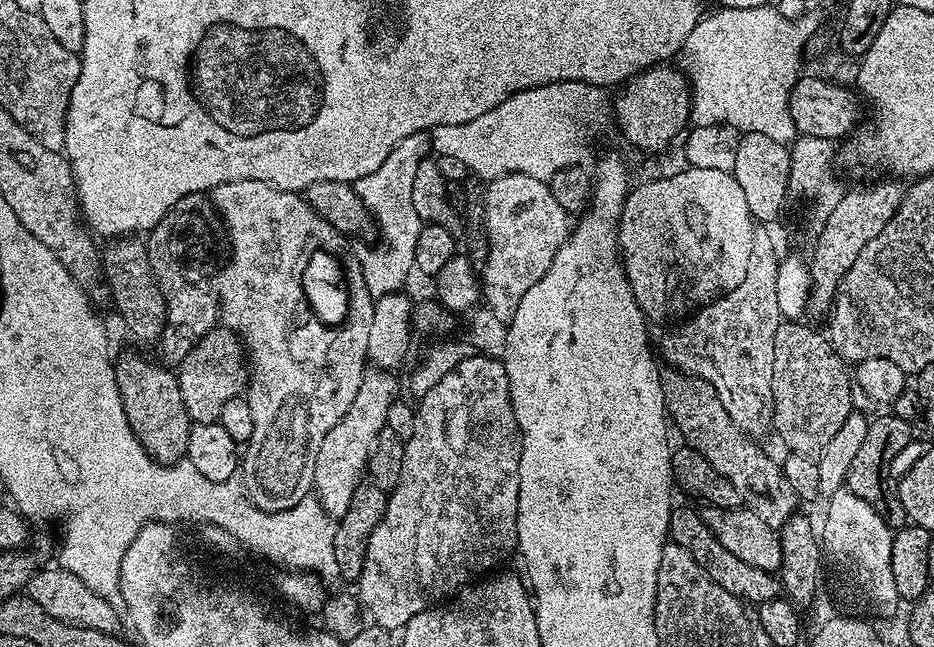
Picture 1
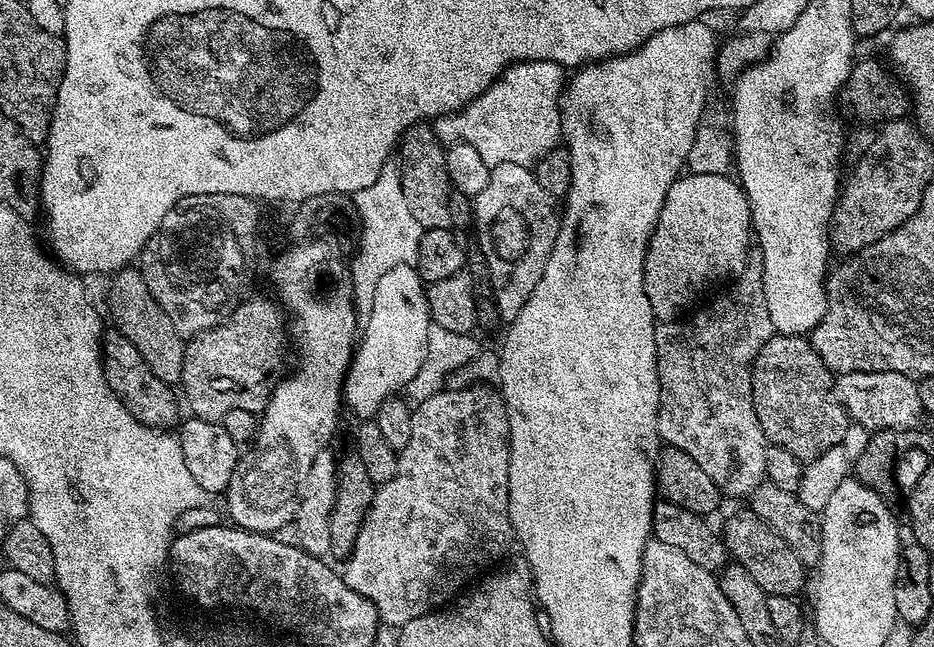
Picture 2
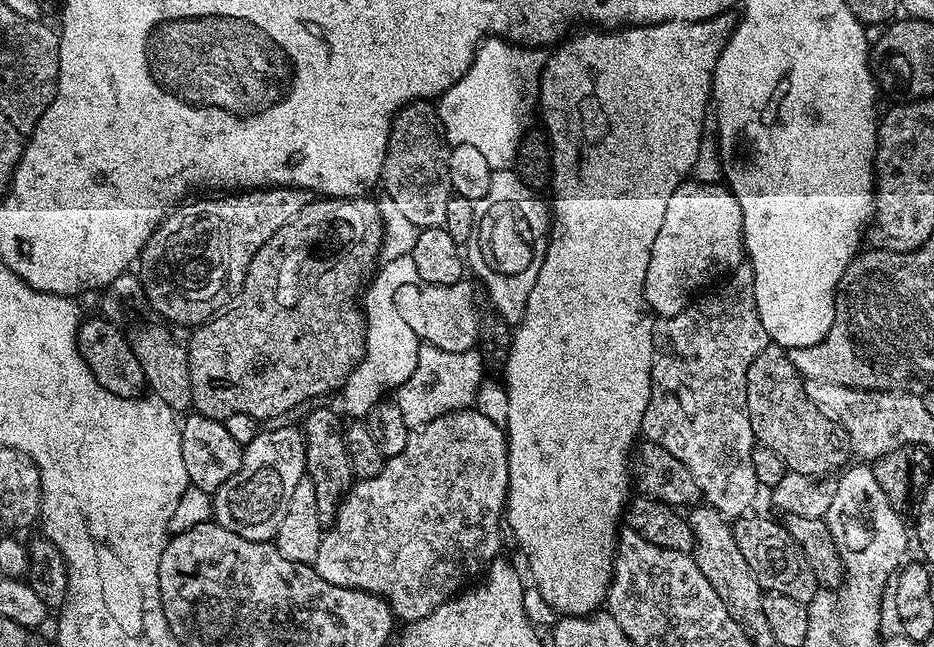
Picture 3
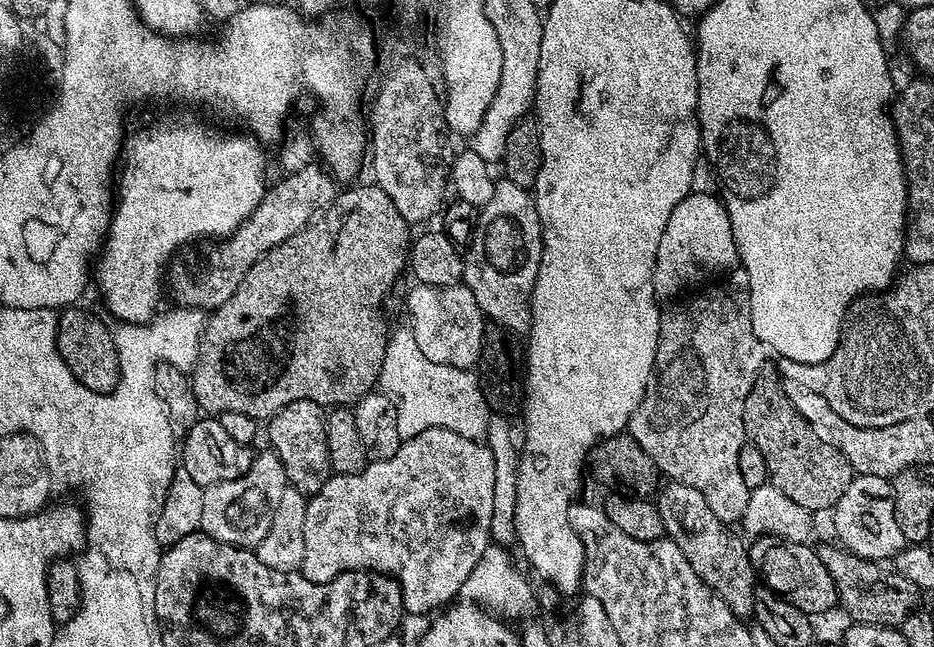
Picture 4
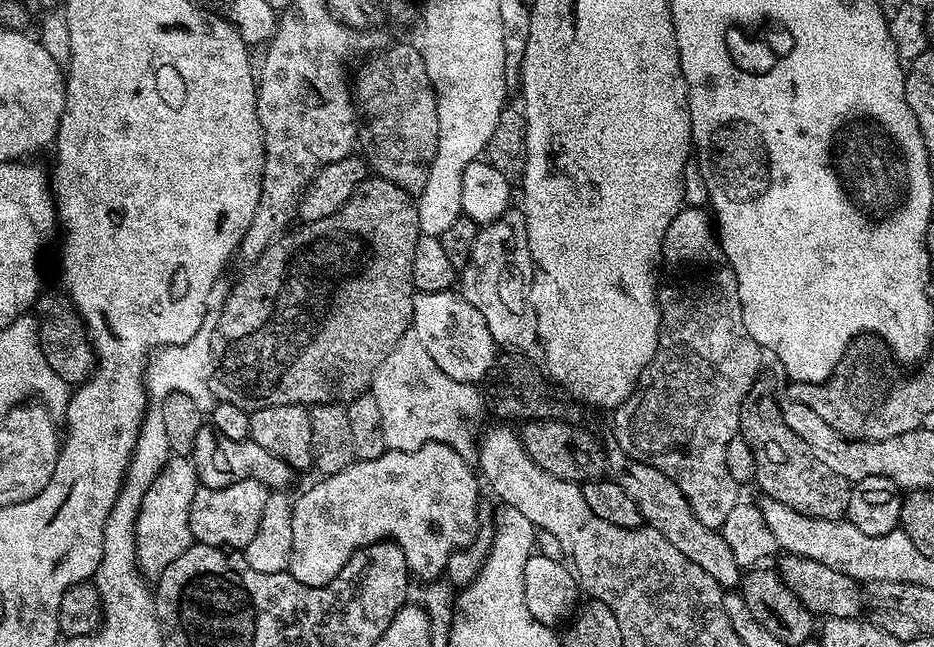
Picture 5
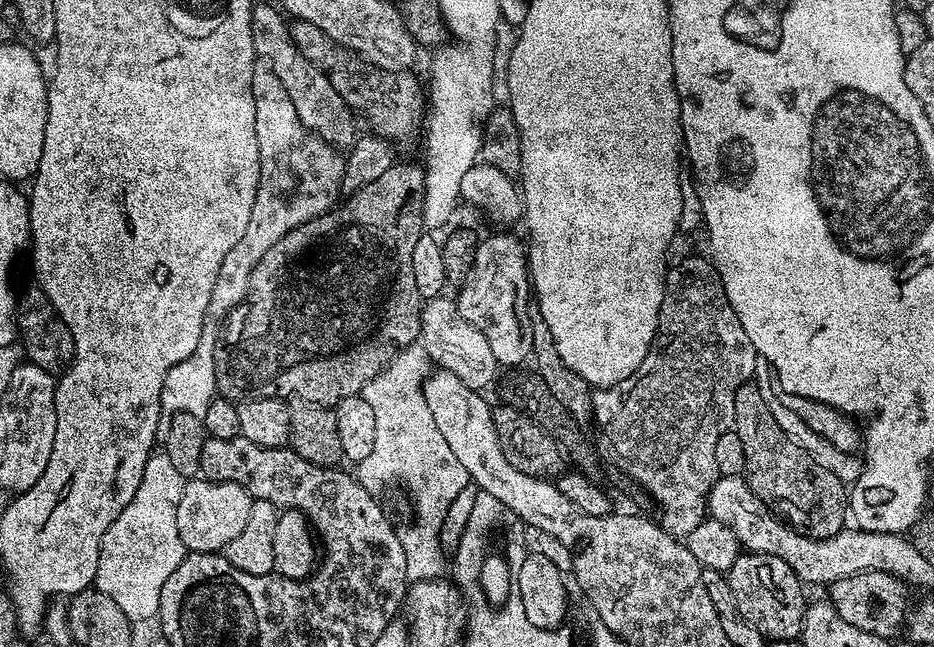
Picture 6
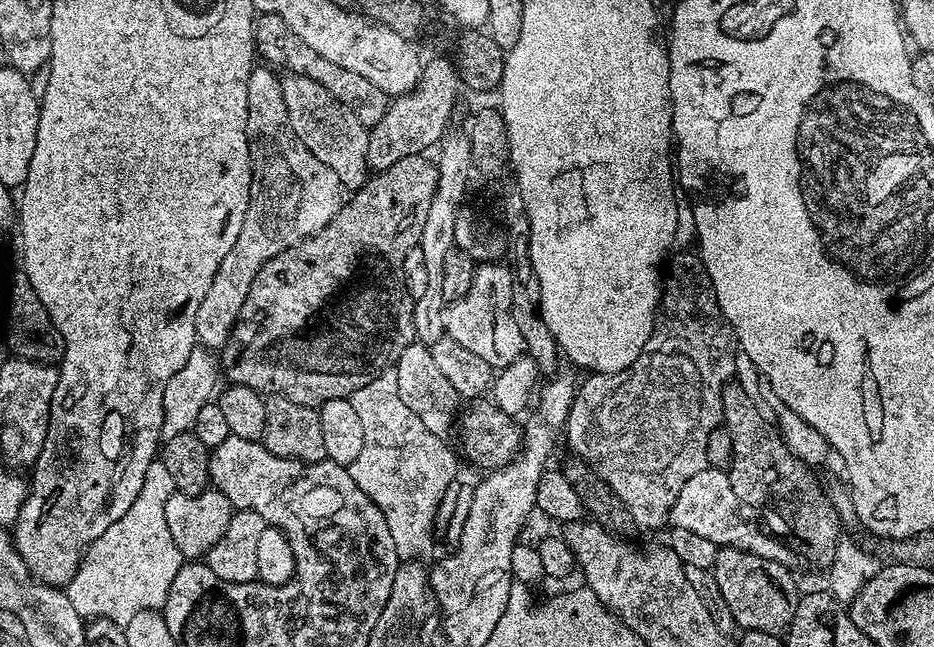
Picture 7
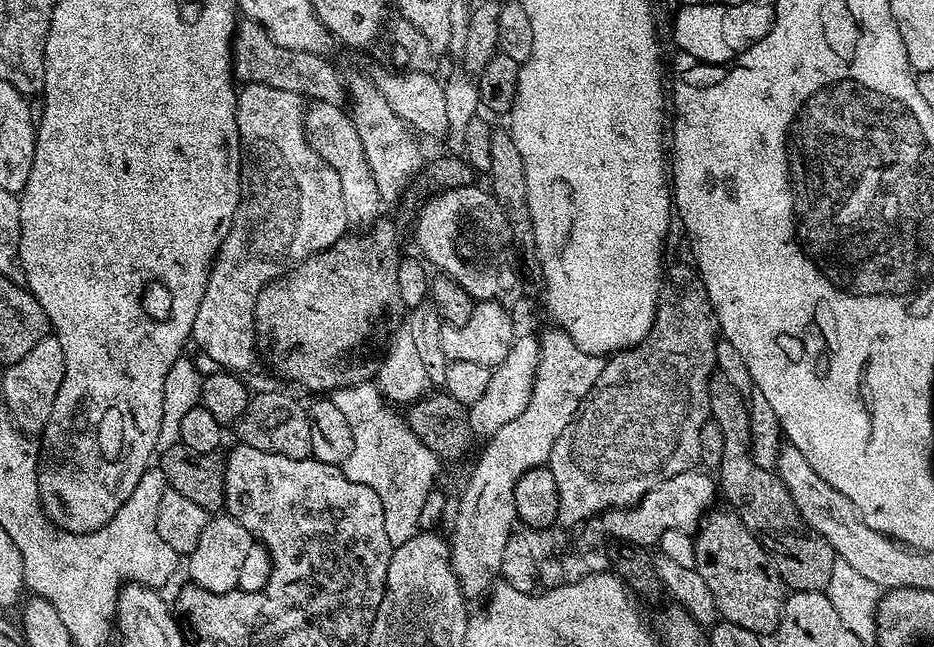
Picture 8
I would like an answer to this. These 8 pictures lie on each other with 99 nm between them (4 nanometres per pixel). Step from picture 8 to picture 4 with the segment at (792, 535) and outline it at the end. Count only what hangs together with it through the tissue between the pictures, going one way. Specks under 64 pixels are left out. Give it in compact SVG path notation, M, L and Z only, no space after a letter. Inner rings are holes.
M779 375L757 376L746 398L744 430L750 443L762 452L771 483L809 512L819 514L823 508L831 509L841 503L853 487L850 462L835 446L818 438L810 422L798 414Z

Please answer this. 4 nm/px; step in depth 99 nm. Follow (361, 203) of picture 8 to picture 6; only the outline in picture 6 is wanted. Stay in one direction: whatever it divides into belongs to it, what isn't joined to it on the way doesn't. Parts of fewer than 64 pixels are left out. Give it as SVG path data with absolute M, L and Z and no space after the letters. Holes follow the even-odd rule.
M257 3L252 10L252 37L257 55L261 59L268 60L269 71L279 78L286 94L290 95L295 112L304 128L307 128L317 139L327 142L338 150L351 147L358 136L355 113L338 94L338 90L334 90L328 75L293 45L288 36L287 25L283 13L277 7L272 8L268 4Z

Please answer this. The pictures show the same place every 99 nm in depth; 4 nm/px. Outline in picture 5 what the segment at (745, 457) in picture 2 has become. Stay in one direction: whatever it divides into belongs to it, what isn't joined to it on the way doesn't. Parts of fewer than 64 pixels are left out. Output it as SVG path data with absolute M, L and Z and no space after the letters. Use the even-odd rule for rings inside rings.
M721 266L717 272L709 271L701 284L696 284L693 288L688 288L683 292L680 288L664 288L661 287L658 292L660 301L660 345L656 348L656 353L651 362L646 366L646 370L640 373L640 379L636 385L636 391L630 393L627 398L622 401L619 406L611 413L612 416L612 432L616 435L618 448L625 453L626 456L634 460L640 460L644 464L654 466L666 474L672 481L682 490L682 494L688 499L688 505L691 506L692 512L696 515L696 520L702 522L702 526L723 529L726 522L726 514L730 514L730 510L734 510L734 506L738 503L738 484L730 476L730 471L726 466L726 446L732 438L738 435L740 430L740 407L742 406L742 398L746 398L746 394L757 383L756 375L760 372L760 356L762 357L762 349L758 342L754 342L754 338L750 338L750 334L744 325L742 318L742 306L738 298L738 282L736 276L732 273L731 268Z

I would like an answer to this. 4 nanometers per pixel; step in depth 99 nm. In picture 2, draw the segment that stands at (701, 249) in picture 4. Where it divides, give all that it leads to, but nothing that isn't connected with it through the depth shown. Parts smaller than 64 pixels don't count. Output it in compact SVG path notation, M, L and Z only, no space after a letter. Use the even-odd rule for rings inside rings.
M700 173L684 174L677 178L666 194L652 237L648 240L648 249L644 252L646 298L650 298L657 321L667 322L683 317L707 288L714 287L727 276L739 276L748 264L748 240L750 244L753 236L752 211L743 188L735 179L729 175Z

